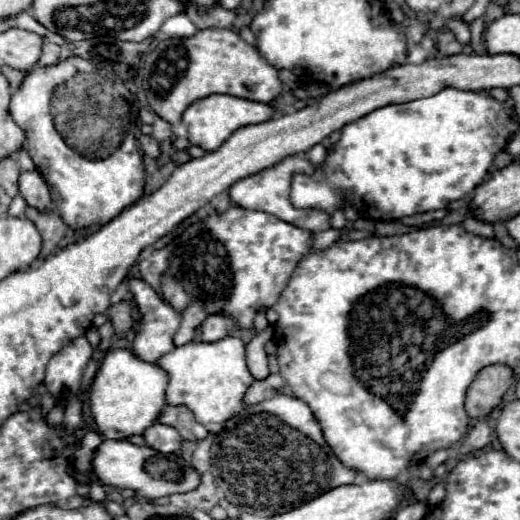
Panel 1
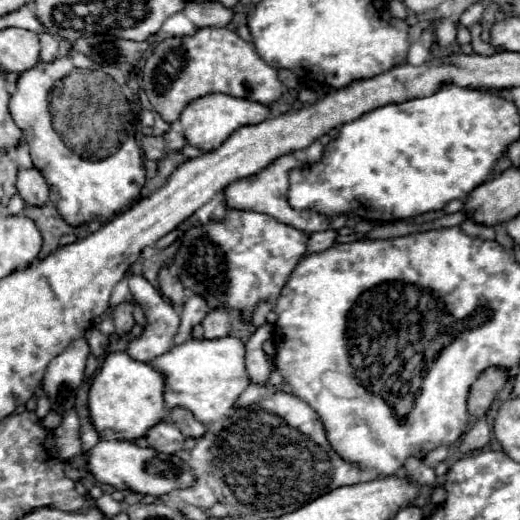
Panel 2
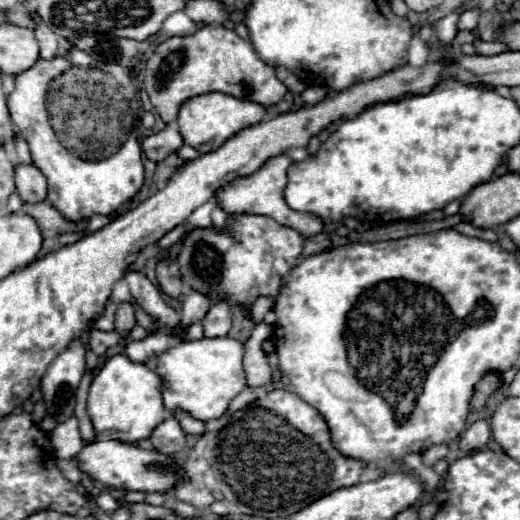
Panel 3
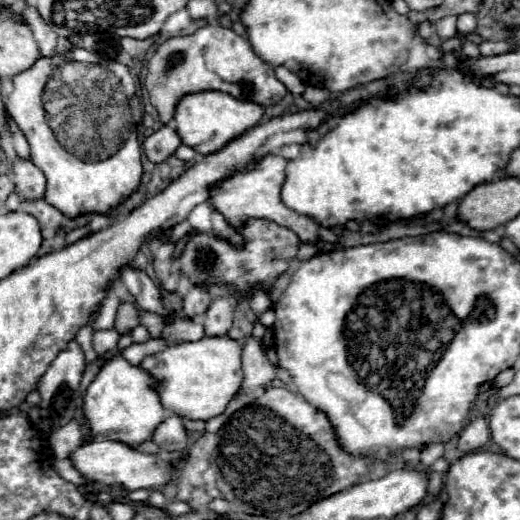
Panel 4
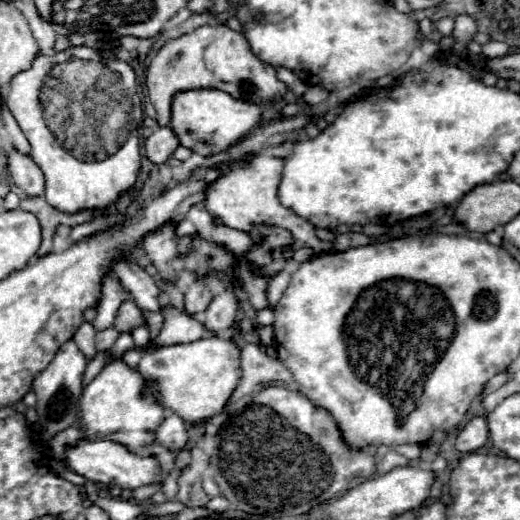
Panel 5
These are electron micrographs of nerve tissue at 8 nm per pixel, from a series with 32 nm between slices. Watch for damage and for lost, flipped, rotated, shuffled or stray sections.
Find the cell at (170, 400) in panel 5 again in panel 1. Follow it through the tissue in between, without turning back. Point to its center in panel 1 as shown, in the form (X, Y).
(211, 378)

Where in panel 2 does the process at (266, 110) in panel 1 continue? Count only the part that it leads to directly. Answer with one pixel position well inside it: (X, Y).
(208, 122)

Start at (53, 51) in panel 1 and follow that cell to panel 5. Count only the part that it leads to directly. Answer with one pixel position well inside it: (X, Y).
(42, 31)

